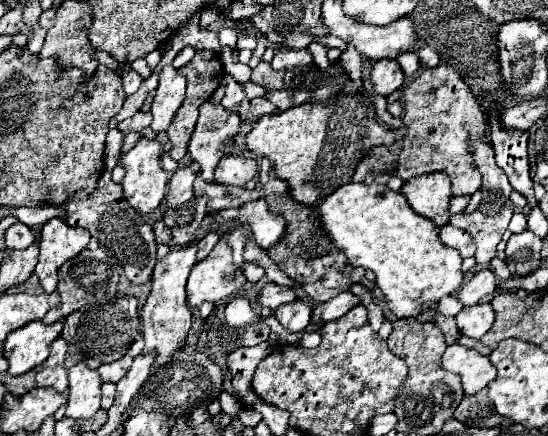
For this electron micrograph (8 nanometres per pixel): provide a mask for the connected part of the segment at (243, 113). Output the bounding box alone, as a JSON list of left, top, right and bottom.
[240,98,276,120]

